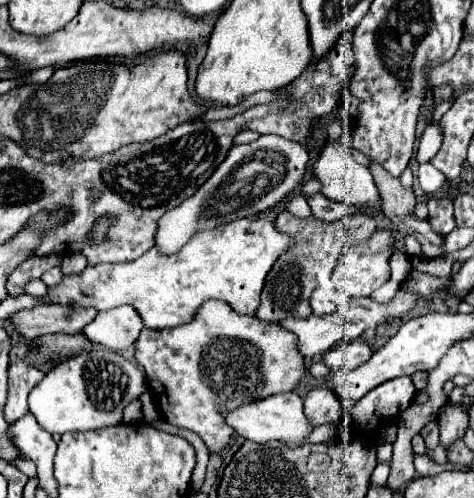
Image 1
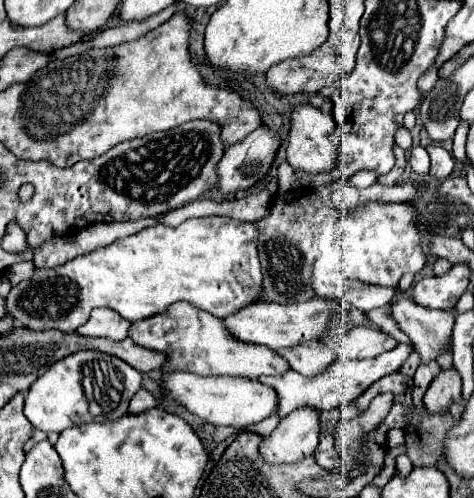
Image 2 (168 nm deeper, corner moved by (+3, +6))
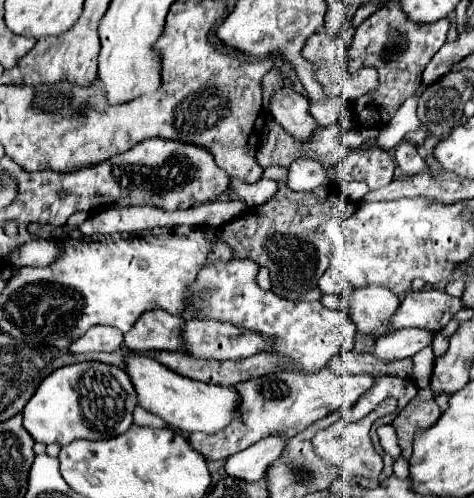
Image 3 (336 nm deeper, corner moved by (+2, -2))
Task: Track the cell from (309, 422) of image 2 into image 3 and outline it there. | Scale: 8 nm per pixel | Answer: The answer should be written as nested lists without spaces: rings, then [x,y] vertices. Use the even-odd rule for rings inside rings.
[[[269,436],[265,440],[255,442],[253,446],[229,456],[223,466],[225,476],[245,480],[245,482],[259,482],[265,476],[265,470],[277,456],[283,454],[287,446],[287,438]]]

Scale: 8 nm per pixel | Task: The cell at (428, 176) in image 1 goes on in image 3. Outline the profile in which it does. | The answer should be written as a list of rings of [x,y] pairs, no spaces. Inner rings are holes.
[[[401,142],[395,148],[395,162],[397,162],[397,166],[401,168],[401,172],[405,176],[413,176],[413,174],[421,172],[423,166],[425,166],[423,158],[417,154],[417,148],[409,142]]]

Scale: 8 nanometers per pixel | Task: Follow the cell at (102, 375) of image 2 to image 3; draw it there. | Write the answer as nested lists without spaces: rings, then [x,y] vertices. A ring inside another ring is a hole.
[[[77,362],[49,374],[23,410],[23,426],[35,442],[69,444],[77,438],[105,440],[119,436],[133,424],[135,388],[123,368],[103,362]]]

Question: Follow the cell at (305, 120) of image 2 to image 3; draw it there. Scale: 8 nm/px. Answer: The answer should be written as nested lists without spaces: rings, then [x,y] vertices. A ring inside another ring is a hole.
[[[279,88],[271,96],[271,116],[297,140],[307,140],[317,130],[309,114],[309,100],[293,88]]]

